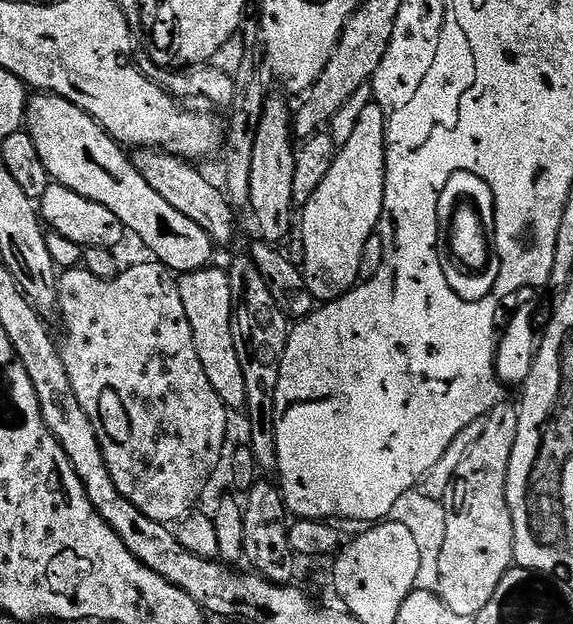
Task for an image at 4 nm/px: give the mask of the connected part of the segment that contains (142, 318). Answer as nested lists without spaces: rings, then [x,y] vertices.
[[[136,264],[133,268],[125,267],[119,276],[112,280],[94,278],[84,267],[63,269],[59,273],[59,315],[64,315],[64,328],[68,331],[68,344],[59,345],[60,357],[66,366],[66,374],[70,378],[70,386],[74,386],[74,394],[86,410],[86,418],[94,426],[94,434],[98,434],[98,442],[102,446],[102,454],[106,458],[106,466],[110,470],[110,478],[114,478],[114,486],[118,486],[118,494],[122,494],[148,520],[169,526],[179,525],[197,507],[199,495],[204,491],[210,476],[214,474],[222,458],[223,442],[226,440],[226,430],[229,409],[225,408],[222,398],[214,394],[214,386],[210,386],[210,378],[206,378],[206,370],[202,370],[202,362],[198,358],[198,350],[194,346],[194,330],[190,326],[190,318],[186,318],[186,306],[182,306],[182,294],[177,273],[171,272],[164,264]]]

